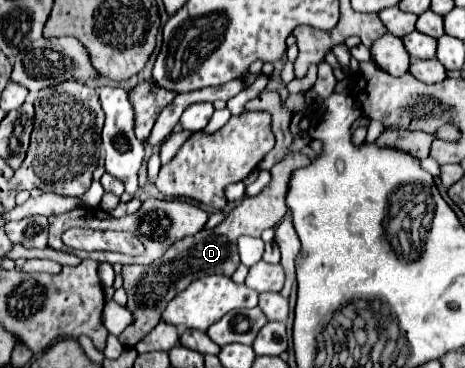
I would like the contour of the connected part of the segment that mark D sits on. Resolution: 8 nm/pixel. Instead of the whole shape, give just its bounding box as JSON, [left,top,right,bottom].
[120,152,310,346]

